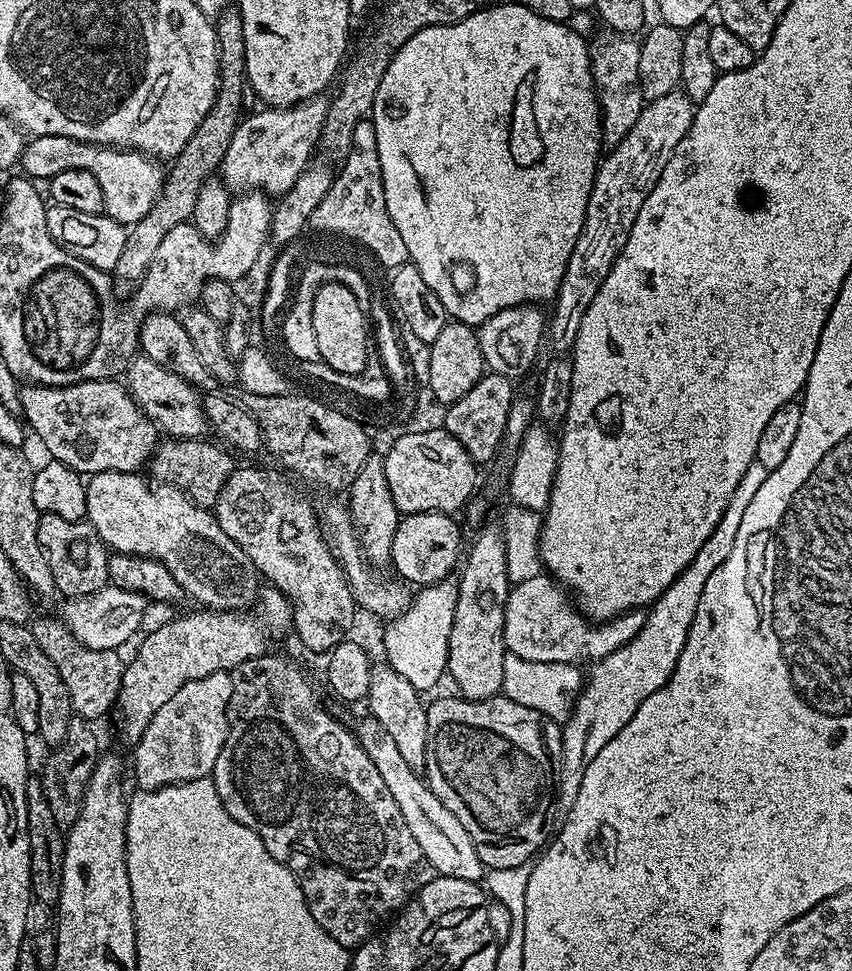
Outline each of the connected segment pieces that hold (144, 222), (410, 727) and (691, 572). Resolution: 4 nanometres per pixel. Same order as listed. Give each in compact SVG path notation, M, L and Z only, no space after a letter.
M229 6L224 9L218 17L215 29L220 67L216 97L206 118L198 126L198 130L190 134L190 142L186 142L186 146L182 146L180 153L171 161L172 169L170 167L167 169L164 185L154 206L150 206L150 214L146 214L146 218L142 218L137 224L128 228L126 246L122 246L122 254L114 269L117 281L143 280L166 234L170 234L174 226L182 226L191 221L194 214L194 201L198 198L198 190L202 188L202 182L208 180L209 176L219 169L221 162L224 161L226 150L230 146L230 138L234 138L234 130L241 122L242 113L245 111L244 88L246 92L248 71L246 70L246 42L242 32L239 8Z
M386 662L377 663L373 667L370 674L370 690L366 697L367 711L375 720L382 722L382 727L392 735L398 746L398 754L402 754L402 759L417 770L424 767L428 741L426 730L428 709L425 701L420 700L423 700L421 693L416 692L414 686L410 686L410 682L406 682L406 678L398 674L398 670L394 670Z
M752 463L742 474L742 482L734 494L730 494L730 506L722 514L722 522L714 526L714 534L694 554L694 562L670 582L670 586L647 609L644 626L626 646L622 646L602 660L591 665L592 673L587 673L583 688L576 700L571 716L562 724L562 754L556 782L557 817L570 814L574 802L578 798L578 790L582 786L582 774L586 774L586 766L594 762L598 750L634 718L638 706L650 698L666 683L676 669L678 658L682 654L682 646L686 646L686 638L690 626L694 622L694 614L698 614L698 602L702 602L702 594L706 590L706 582L714 570L718 570L730 558L730 550L734 550L734 538L738 538L738 526L742 526L742 514L746 514L746 506L750 506L754 494L758 494L758 486L766 482L768 477L766 466Z

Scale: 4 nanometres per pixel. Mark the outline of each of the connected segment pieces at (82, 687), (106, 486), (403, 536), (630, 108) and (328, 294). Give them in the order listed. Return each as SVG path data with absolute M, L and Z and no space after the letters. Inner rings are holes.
M44 616L41 620L33 619L30 627L38 646L54 662L58 674L62 674L62 682L66 682L66 690L70 690L72 711L81 720L96 722L99 716L116 708L116 699L122 686L125 657L120 657L117 650L90 650L90 646L82 646L78 638L72 636L67 623L51 620Z
M99 472L87 477L86 519L94 526L94 530L98 530L102 542L112 552L152 556L162 562L162 566L174 574L174 582L178 582L181 593L185 597L193 596L200 603L197 605L205 609L217 612L251 609L258 600L258 573L242 546L238 546L238 542L234 542L234 538L230 538L226 530L218 526L215 515L207 507L195 504L181 488L163 482L153 483L151 479L143 480L142 477L134 472Z
M423 512L404 516L401 519L398 530L394 534L391 563L391 567L396 568L395 575L401 581L409 585L423 586L436 584L453 575L462 556L462 544L460 548L460 528L452 520L455 519L447 512ZM452 567L454 567L453 572Z
M604 30L601 36L591 37L588 57L592 67L592 87L600 101L600 131L605 145L614 146L630 134L630 126L638 122L638 114L645 106L645 98L638 82L638 54L640 45L631 35Z
M329 282L323 284L314 298L314 335L318 341L318 354L334 371L344 376L359 376L367 362L367 350L370 347L370 320L364 316L365 305L346 286Z

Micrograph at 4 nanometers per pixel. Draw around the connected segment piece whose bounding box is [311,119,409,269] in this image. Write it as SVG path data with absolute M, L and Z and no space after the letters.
M371 119L360 120L358 126L354 126L354 142L350 154L339 165L338 174L333 175L326 198L322 198L314 210L311 227L315 231L350 228L350 234L360 237L365 244L384 246L386 260L395 269L409 263L406 242L402 242L402 234L398 234L390 219L390 210L386 210L386 190L382 186L382 166L378 162L378 134L374 134Z

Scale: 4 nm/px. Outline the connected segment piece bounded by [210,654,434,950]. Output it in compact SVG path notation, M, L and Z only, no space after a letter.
M265 654L255 656L246 662L242 662L237 668L232 669L232 693L228 703L228 737L222 746L222 754L218 754L218 762L214 762L214 770L211 780L218 790L218 798L222 798L225 810L235 820L242 822L250 830L254 830L262 838L266 850L282 866L289 868L300 883L302 894L306 898L306 906L310 914L314 914L314 922L334 938L334 942L341 944L343 948L355 950L373 935L372 932L384 919L395 917L400 909L422 890L432 880L434 875L426 854L422 854L422 846L414 842L414 834L410 834L410 826L406 826L406 818L402 818L402 810L398 810L398 802L390 790L386 790L386 782L382 782L382 774L370 762L366 750L362 750L357 733L352 732L340 720L335 720L330 713L324 709L320 696L316 693L314 685L308 681L308 676L296 664L283 660L280 656Z

